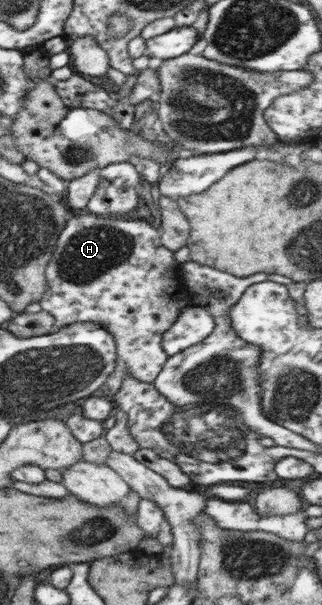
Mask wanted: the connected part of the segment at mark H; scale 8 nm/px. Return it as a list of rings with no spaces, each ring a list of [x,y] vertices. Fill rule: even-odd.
[[[88,213],[88,215],[80,215],[80,217],[74,217],[74,219],[68,219],[68,221],[66,221],[63,230],[59,233],[59,236],[55,241],[56,247],[54,247],[54,251],[52,251],[52,257],[50,257],[50,261],[44,268],[46,287],[38,302],[40,309],[52,316],[54,326],[62,328],[66,325],[74,323],[93,322],[98,324],[98,326],[102,326],[102,328],[104,328],[104,330],[106,330],[110,335],[113,335],[116,352],[114,371],[108,375],[108,377],[104,380],[104,383],[99,387],[100,393],[105,395],[106,398],[110,398],[120,389],[121,381],[126,376],[132,376],[141,382],[151,383],[151,381],[157,376],[157,373],[161,370],[161,367],[167,358],[167,355],[161,348],[161,335],[166,332],[170,326],[172,326],[172,323],[176,320],[179,311],[182,309],[182,305],[184,305],[184,301],[182,301],[180,305],[178,305],[178,303],[171,302],[172,299],[170,297],[174,295],[175,286],[172,285],[168,278],[163,276],[163,273],[165,273],[166,269],[175,265],[176,262],[172,256],[172,252],[160,243],[159,237],[160,235],[158,234],[158,231],[152,227],[152,224],[135,216],[96,217],[96,215],[90,215],[90,213]]]

